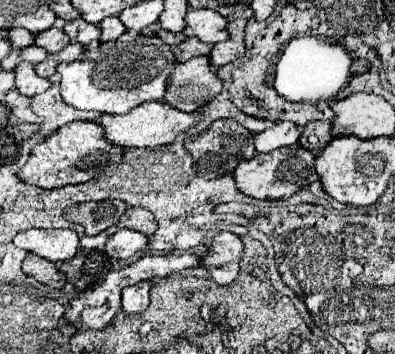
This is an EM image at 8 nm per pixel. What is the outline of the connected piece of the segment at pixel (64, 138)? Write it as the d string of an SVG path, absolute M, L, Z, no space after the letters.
M71 121L63 125L55 135L51 135L45 143L35 145L29 161L19 171L19 177L43 189L65 187L69 183L85 183L97 175L97 169L119 163L125 151L127 149L119 149L119 145L107 145L107 141L103 141L103 129L99 129L95 121Z

